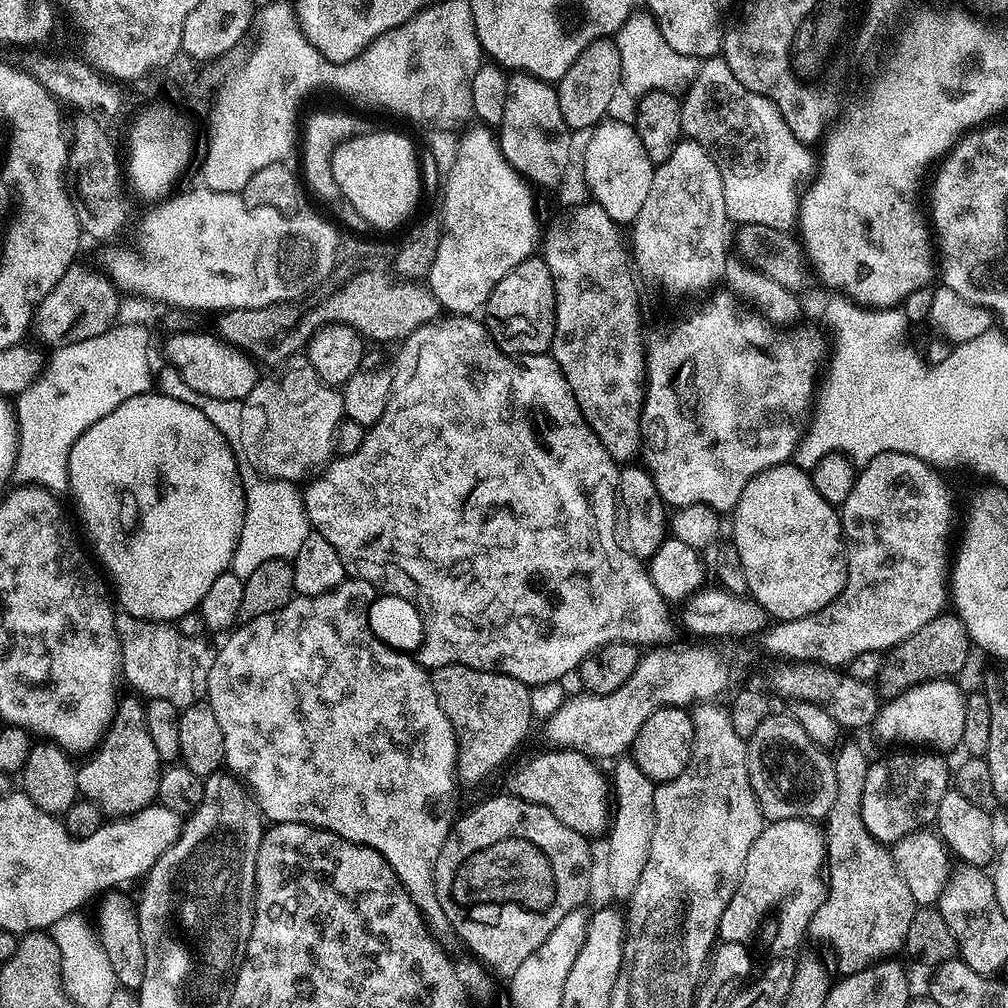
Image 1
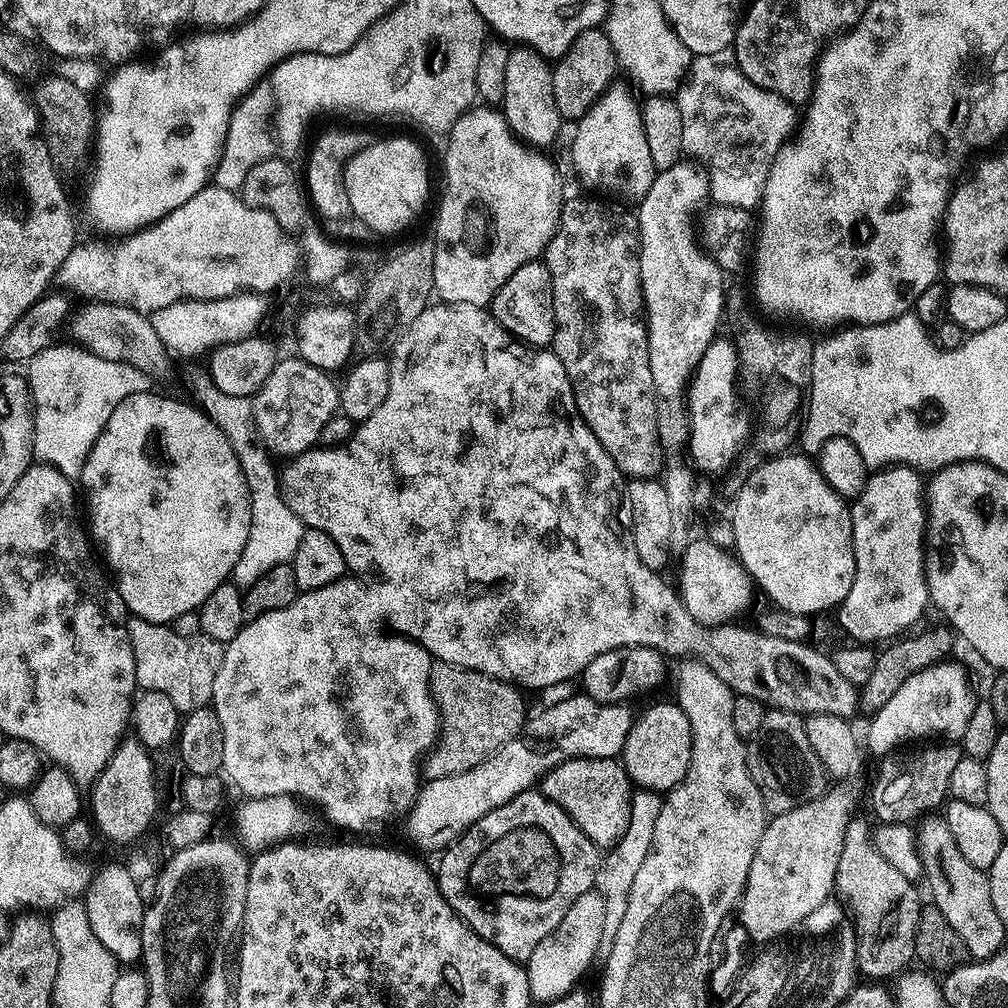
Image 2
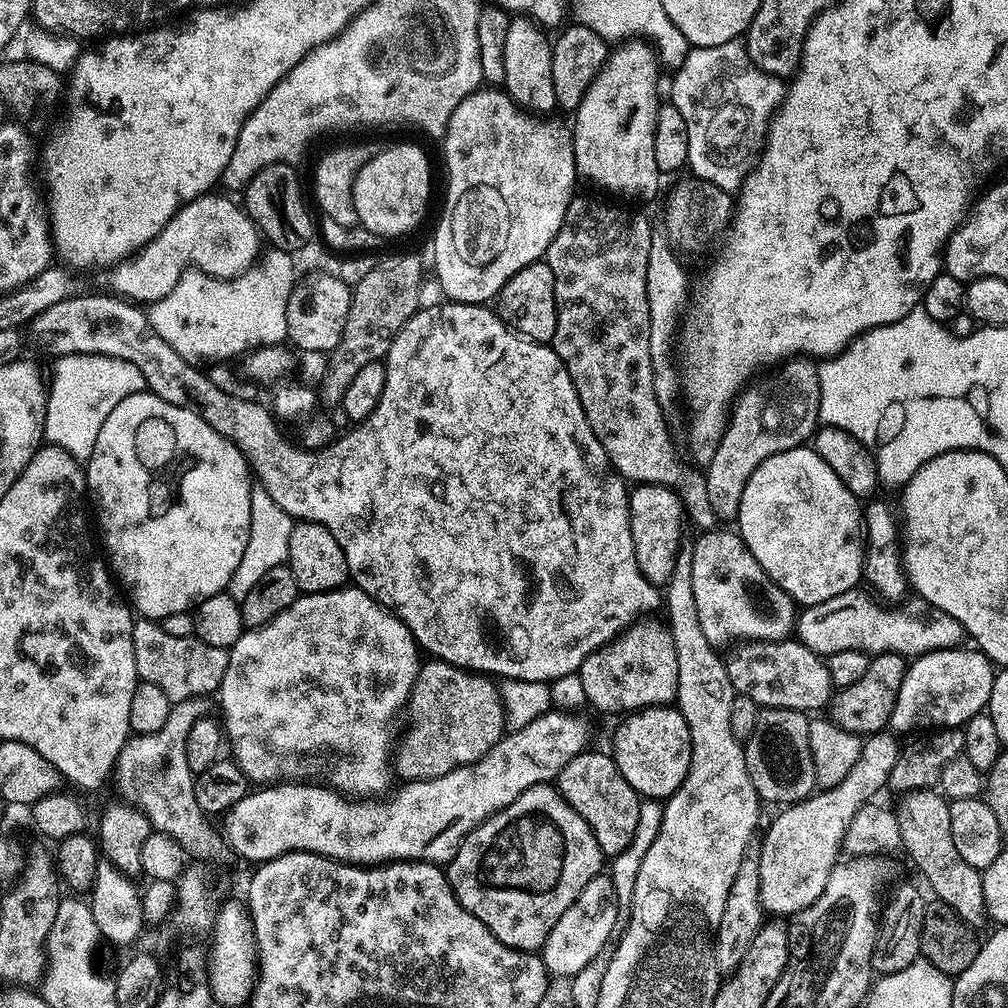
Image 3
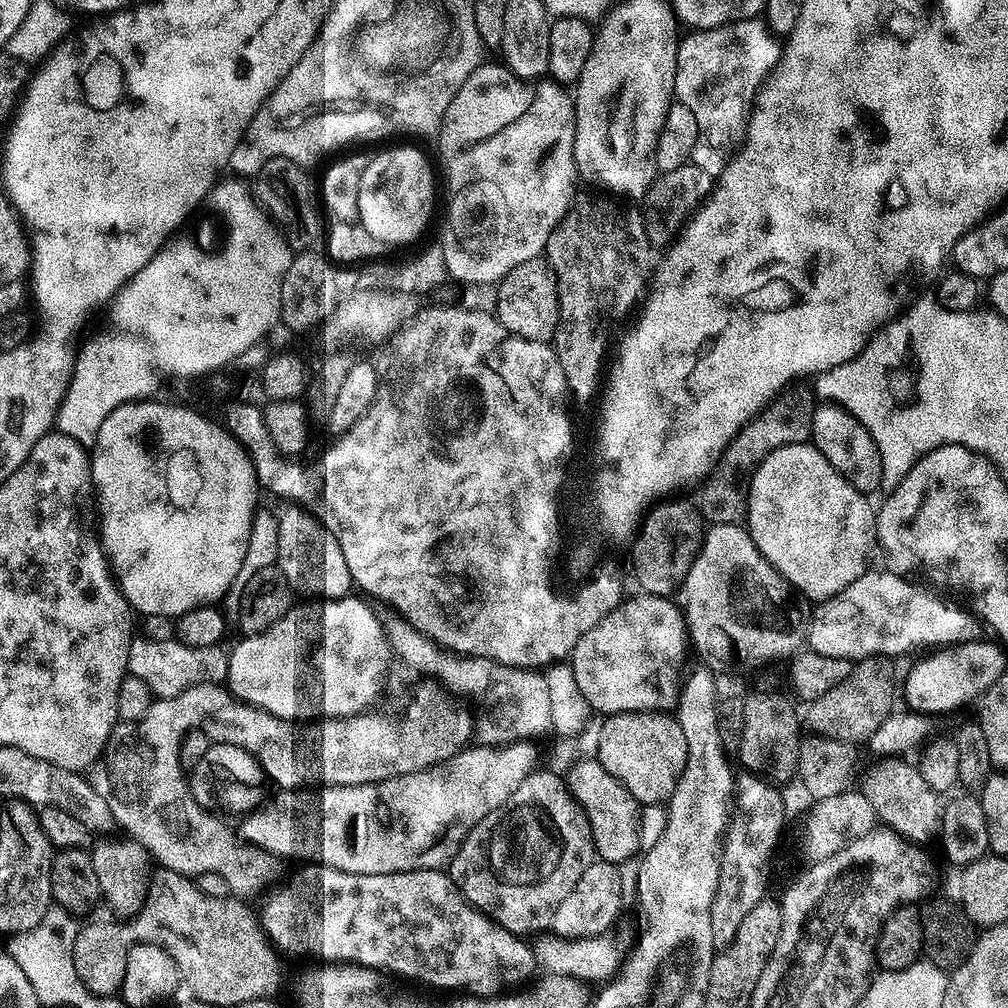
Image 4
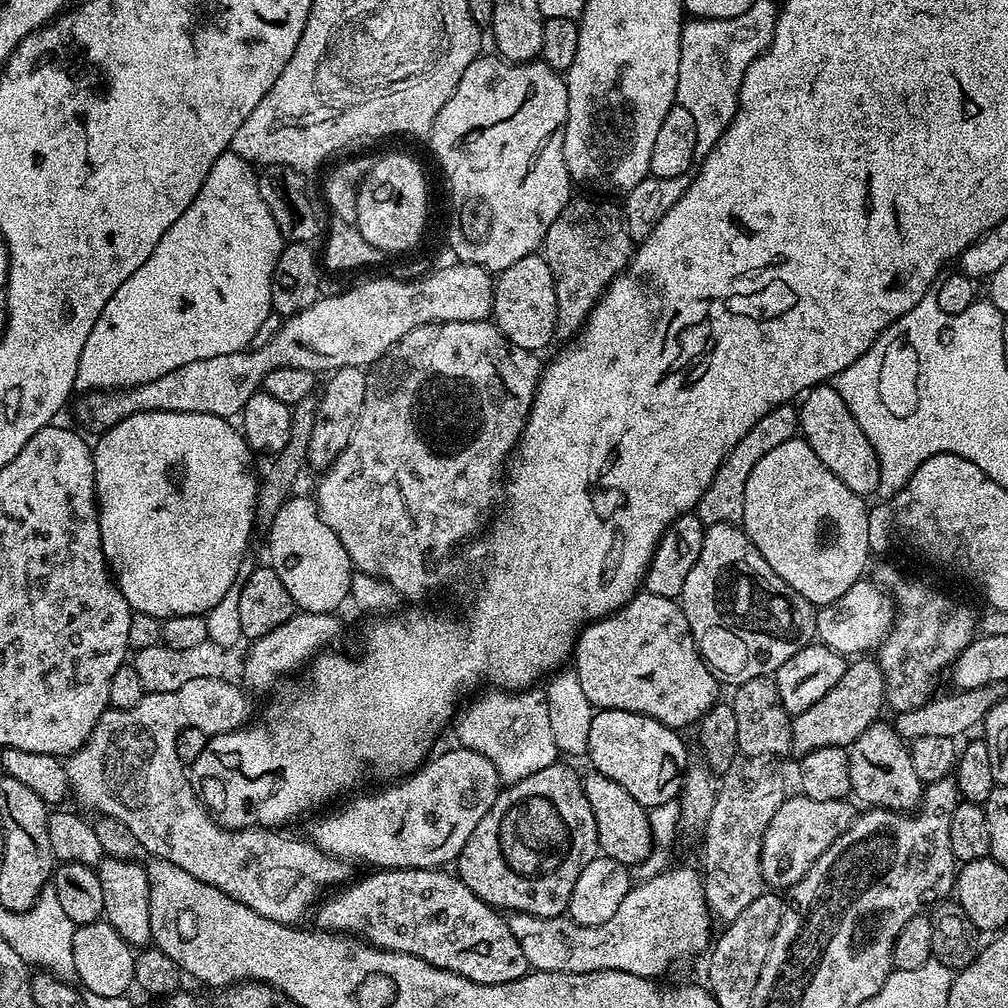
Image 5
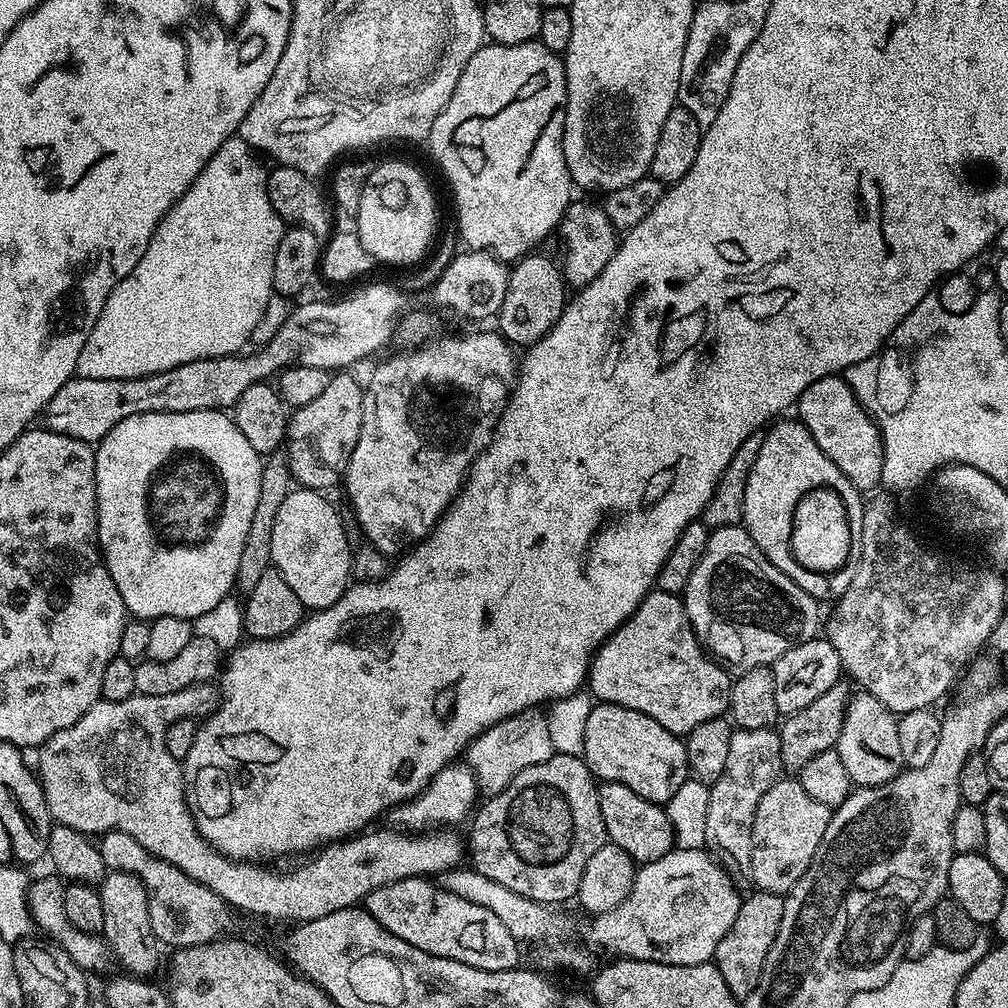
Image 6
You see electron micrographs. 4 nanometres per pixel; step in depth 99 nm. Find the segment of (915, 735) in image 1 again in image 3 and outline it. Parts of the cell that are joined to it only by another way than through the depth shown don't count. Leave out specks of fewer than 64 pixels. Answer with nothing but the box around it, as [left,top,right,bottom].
[890,646,994,733]

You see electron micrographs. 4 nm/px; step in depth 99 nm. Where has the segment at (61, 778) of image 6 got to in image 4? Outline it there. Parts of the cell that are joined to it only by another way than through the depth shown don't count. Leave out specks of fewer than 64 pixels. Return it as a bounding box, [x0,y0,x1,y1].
[106,684,304,898]

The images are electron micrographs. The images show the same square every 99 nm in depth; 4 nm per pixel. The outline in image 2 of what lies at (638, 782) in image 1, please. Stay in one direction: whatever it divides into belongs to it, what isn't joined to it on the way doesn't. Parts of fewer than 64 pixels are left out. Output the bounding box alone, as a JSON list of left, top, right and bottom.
[594,790,661,946]

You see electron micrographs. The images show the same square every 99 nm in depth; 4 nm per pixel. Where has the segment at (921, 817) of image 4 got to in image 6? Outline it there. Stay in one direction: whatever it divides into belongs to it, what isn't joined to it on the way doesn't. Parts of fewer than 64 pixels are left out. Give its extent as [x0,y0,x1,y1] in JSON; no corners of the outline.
[835,691,905,788]

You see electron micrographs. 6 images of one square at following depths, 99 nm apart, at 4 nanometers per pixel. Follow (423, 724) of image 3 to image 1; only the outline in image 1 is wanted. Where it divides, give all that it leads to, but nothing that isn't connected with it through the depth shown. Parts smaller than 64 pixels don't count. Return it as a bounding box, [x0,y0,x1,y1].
[431,664,534,784]

